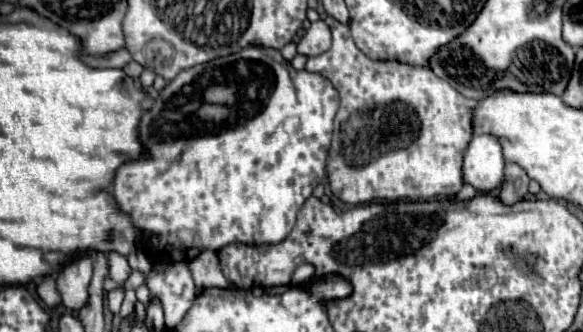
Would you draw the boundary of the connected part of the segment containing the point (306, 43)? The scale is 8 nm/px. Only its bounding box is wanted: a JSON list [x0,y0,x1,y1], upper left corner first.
[298,21,330,57]

